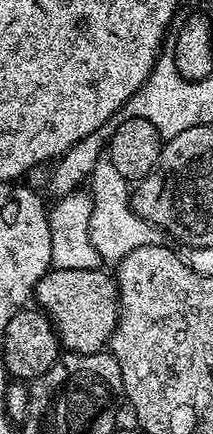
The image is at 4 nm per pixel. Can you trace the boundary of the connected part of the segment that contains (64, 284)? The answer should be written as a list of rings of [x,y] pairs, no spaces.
[[[52,269],[46,271],[37,281],[37,285],[33,292],[33,299],[34,302],[39,302],[39,304],[37,304],[38,310],[49,320],[55,335],[59,338],[59,346],[64,352],[77,355],[92,355],[93,353],[104,350],[104,348],[110,344],[111,334],[119,320],[119,289],[115,285],[114,278],[112,278],[108,272],[106,275],[106,273],[103,272],[103,269]]]

